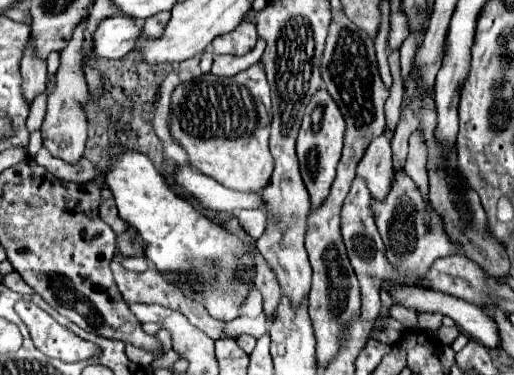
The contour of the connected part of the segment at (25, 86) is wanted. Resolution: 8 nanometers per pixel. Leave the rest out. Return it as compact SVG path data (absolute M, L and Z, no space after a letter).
M27 44L27 50L25 50L25 56L23 56L23 62L21 62L21 74L23 74L23 84L21 84L23 98L31 106L35 96L45 92L47 64L45 64L45 60L39 60L39 58L31 56L29 44Z

